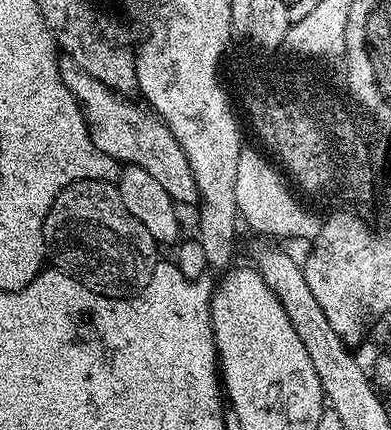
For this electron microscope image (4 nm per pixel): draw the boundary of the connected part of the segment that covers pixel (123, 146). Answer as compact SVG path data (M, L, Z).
M67 56L59 61L58 69L67 92L73 96L84 122L92 131L94 142L102 150L110 152L110 157L119 163L138 166L148 172L179 205L195 205L199 201L188 160L171 130L161 119L149 111L144 112L123 95L106 88L101 81L95 80Z

